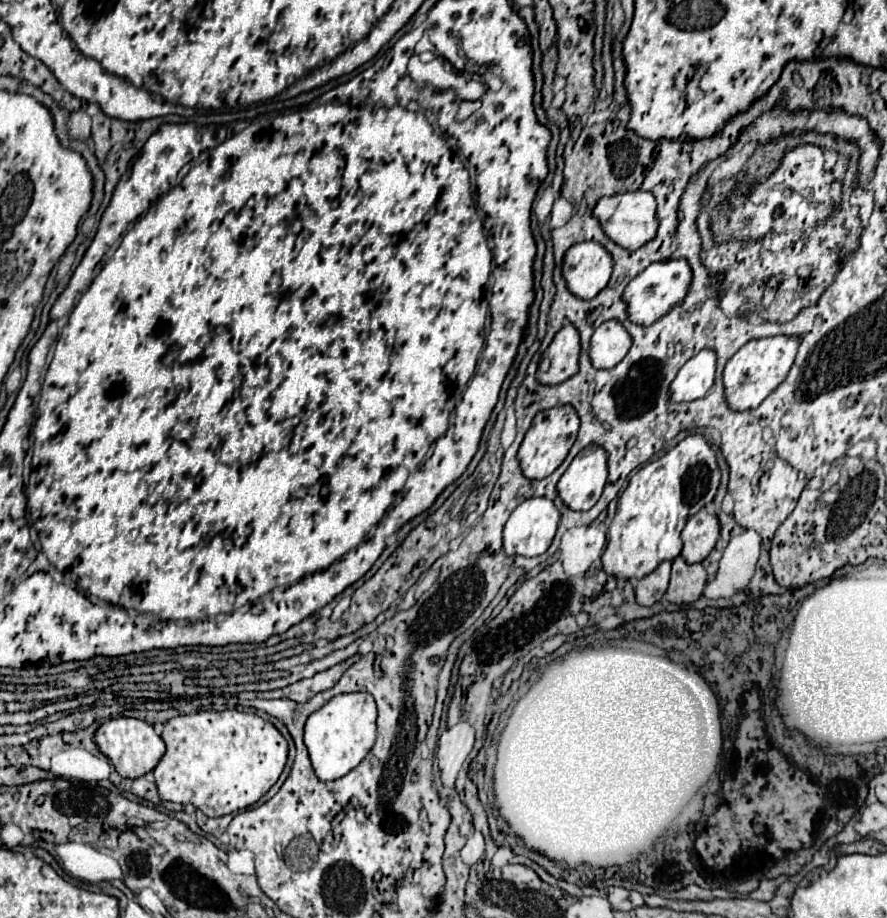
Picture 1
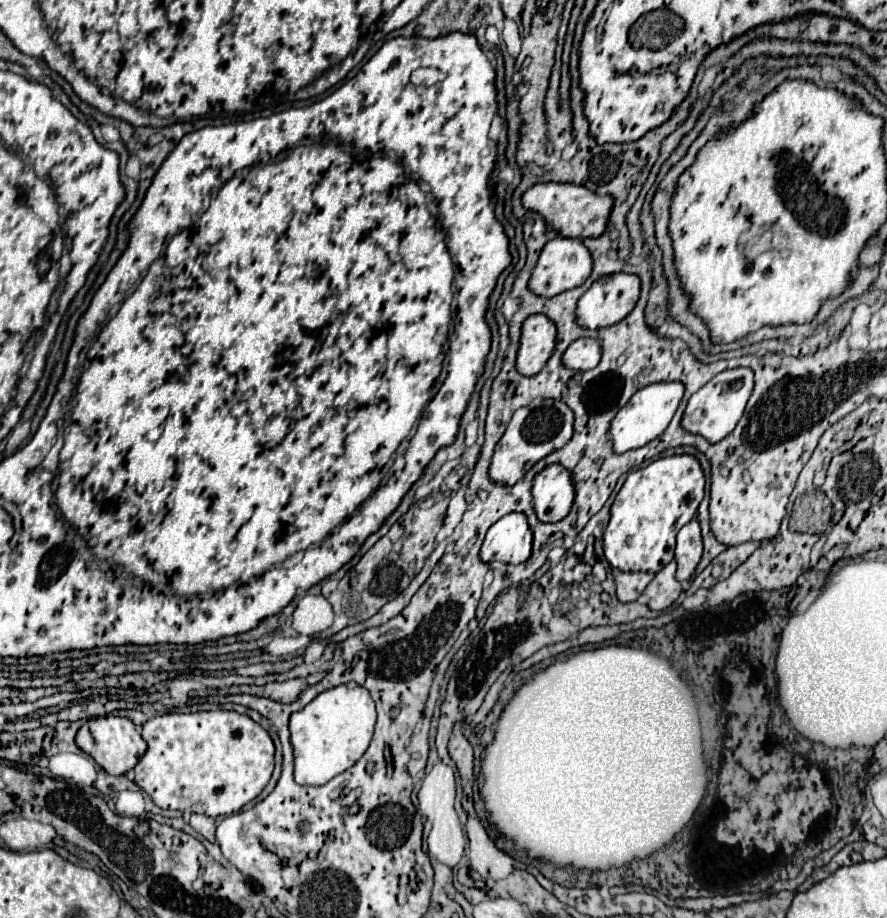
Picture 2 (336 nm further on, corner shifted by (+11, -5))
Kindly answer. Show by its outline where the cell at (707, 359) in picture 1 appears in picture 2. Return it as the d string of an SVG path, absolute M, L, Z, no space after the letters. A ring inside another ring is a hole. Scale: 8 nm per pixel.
M649 384L641 390L637 390L629 402L617 412L617 416L611 420L609 426L609 440L613 444L615 454L623 454L633 448L641 448L653 438L657 438L671 422L681 398L683 398L683 384Z

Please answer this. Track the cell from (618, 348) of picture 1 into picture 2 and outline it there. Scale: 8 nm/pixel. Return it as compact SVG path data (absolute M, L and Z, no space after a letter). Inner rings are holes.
M579 338L563 352L563 366L571 370L591 370L601 360L601 344L595 338Z

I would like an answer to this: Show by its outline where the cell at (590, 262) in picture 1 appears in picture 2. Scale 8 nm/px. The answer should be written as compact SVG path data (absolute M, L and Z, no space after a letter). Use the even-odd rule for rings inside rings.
M557 236L543 246L541 256L537 260L537 266L529 278L529 290L537 296L551 298L551 296L557 296L565 290L581 286L591 276L591 270L593 270L593 260L589 256L589 250L583 246L583 242L579 238Z

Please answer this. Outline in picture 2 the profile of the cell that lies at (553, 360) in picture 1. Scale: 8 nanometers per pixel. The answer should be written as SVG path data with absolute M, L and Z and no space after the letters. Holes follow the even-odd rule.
M531 314L521 324L521 340L517 350L517 370L523 376L537 374L545 360L553 354L557 328L553 328L553 322L543 314Z

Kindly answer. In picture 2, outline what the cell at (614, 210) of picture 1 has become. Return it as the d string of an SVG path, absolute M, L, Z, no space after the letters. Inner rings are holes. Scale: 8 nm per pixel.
M541 182L523 192L521 204L527 210L541 214L561 236L583 240L583 238L591 238L591 236L601 236L601 232L605 232L605 224L609 220L611 208L613 208L613 198L599 196L599 194L587 190L585 186L577 186L577 184Z

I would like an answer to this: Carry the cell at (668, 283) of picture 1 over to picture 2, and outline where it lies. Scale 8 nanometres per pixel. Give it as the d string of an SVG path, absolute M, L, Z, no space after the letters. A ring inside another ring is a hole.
M609 274L593 282L593 286L577 302L577 324L583 328L605 328L621 322L635 306L639 296L637 274Z

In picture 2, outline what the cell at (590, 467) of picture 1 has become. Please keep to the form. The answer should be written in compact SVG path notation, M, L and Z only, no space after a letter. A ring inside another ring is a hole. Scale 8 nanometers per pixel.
M549 464L533 480L533 508L541 522L559 522L573 506L573 478L561 464Z

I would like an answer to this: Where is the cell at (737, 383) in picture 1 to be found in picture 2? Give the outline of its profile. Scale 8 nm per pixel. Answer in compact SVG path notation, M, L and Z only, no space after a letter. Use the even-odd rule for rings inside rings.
M735 368L735 370L725 370L717 374L713 380L709 380L701 390L697 390L689 398L685 414L681 418L681 428L691 434L703 436L711 444L721 442L737 426L739 418L743 416L751 390L753 390L753 370L751 368Z

